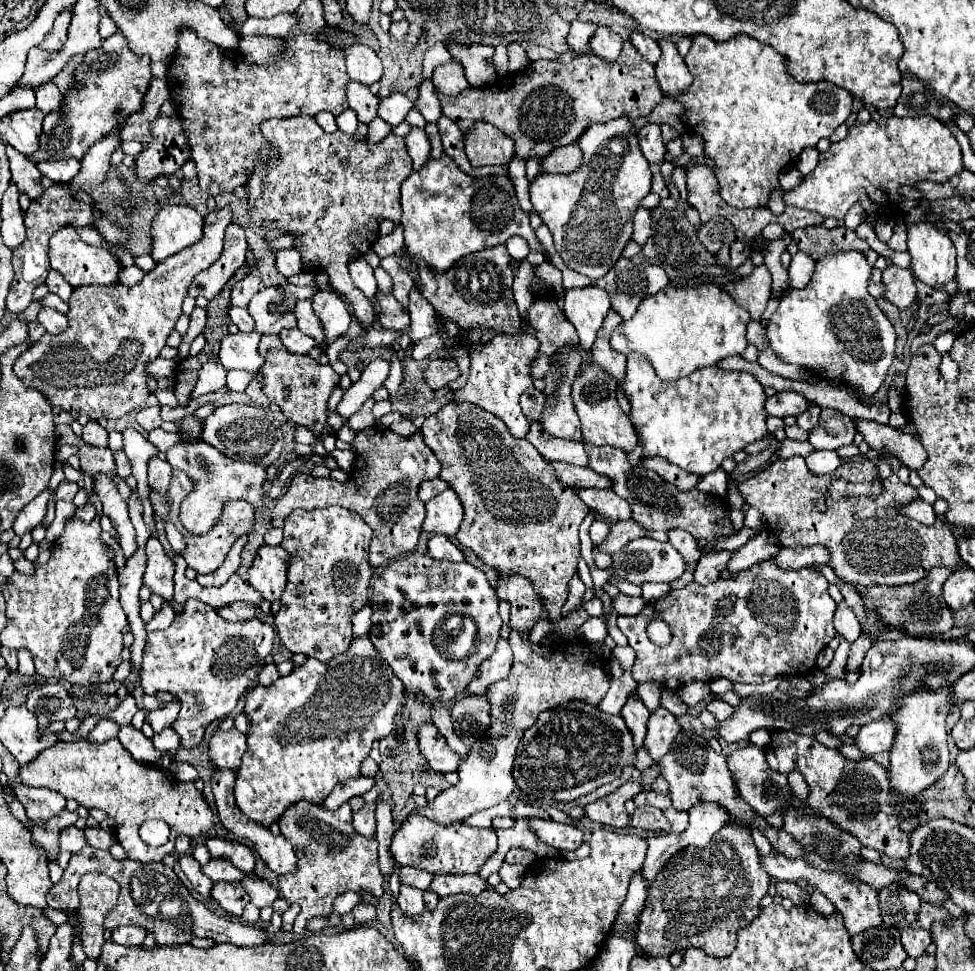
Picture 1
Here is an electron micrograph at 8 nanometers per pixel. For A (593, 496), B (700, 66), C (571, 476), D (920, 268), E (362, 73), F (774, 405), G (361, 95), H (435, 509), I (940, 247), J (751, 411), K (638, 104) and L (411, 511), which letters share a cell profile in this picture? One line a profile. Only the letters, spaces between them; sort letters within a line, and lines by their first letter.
A
B
C
D I
E
F
G
H
J
K
L

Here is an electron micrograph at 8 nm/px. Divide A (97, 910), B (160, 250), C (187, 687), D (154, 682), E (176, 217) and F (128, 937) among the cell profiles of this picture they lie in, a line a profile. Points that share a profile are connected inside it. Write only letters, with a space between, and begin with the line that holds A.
A
B E
C D
F

